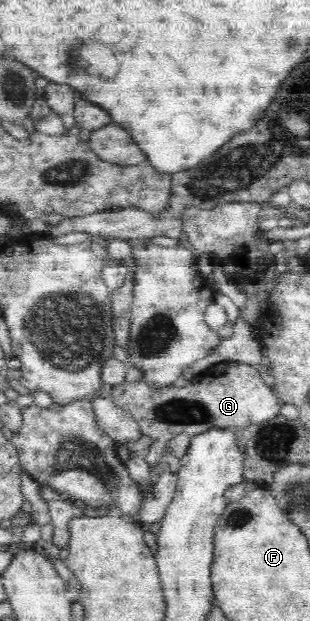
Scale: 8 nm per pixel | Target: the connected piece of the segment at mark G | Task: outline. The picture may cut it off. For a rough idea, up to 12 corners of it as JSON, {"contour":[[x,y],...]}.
{"contour":[[235,361],[181,388],[144,380],[107,388],[152,444],[260,424],[278,394]]}

